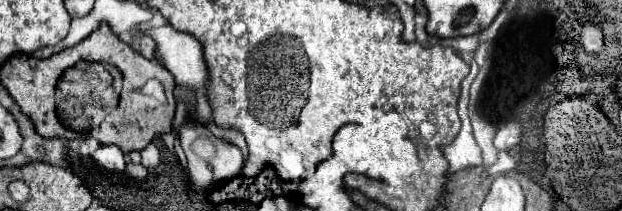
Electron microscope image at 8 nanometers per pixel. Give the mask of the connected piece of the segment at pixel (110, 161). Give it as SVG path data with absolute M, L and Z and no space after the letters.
M101 145L95 153L93 153L93 159L103 167L103 169L109 169L109 171L123 171L125 169L125 155L119 147L115 145Z

